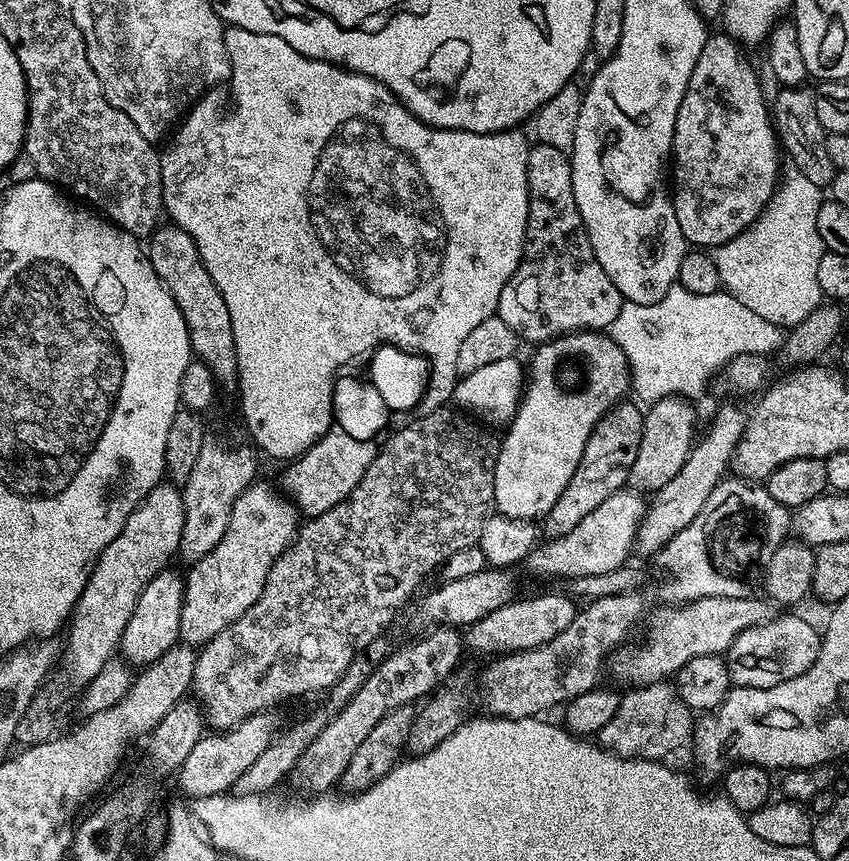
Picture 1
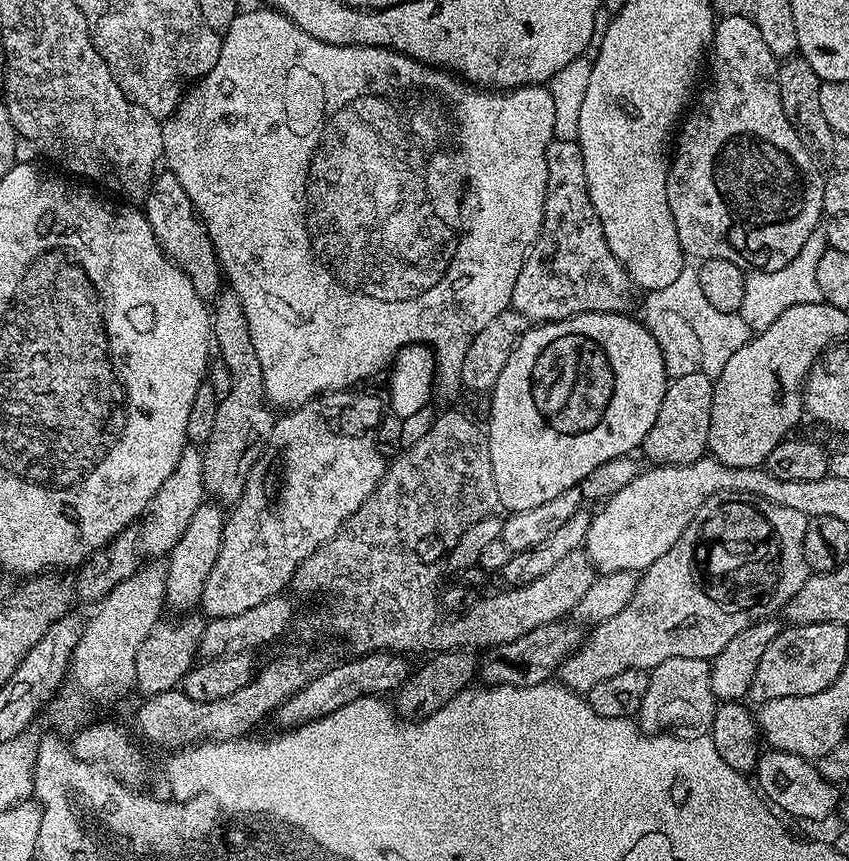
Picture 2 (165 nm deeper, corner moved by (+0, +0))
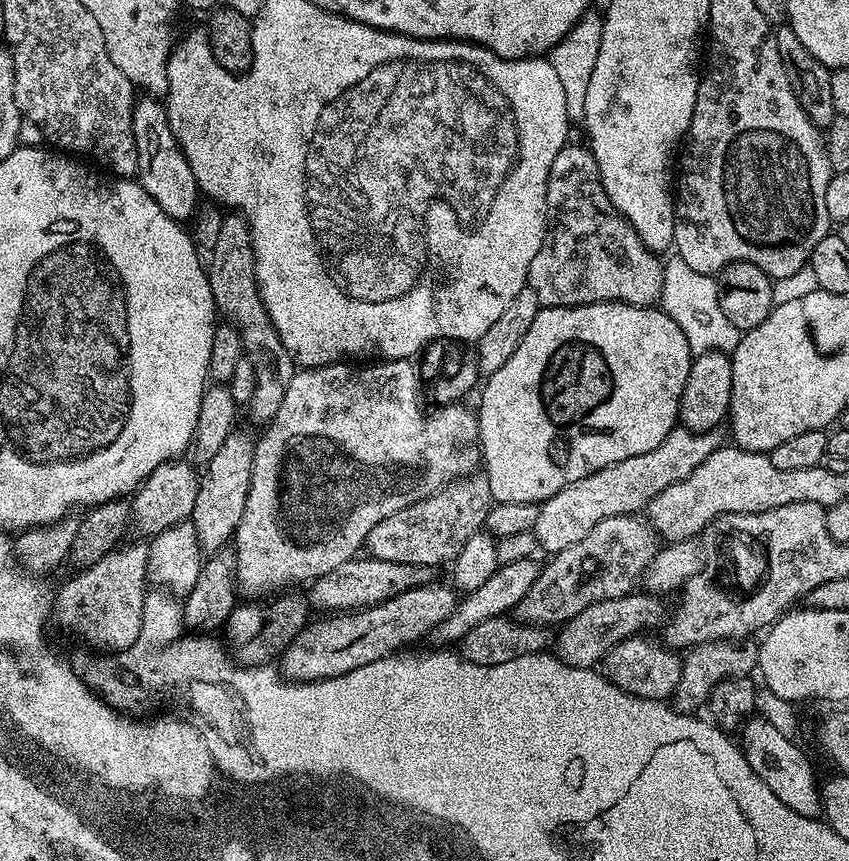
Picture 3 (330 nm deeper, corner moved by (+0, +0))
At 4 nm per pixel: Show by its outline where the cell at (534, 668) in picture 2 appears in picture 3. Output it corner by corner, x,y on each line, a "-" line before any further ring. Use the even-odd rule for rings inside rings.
645,591
623,596
622,598
610,598
606,602
594,602
594,606
586,606
582,614
570,618
554,636
554,655
556,659
566,662
570,666
579,668
596,668
603,661
604,656
618,642
628,640
631,636
643,633
643,628
650,628
666,616
664,604
659,595
647,594

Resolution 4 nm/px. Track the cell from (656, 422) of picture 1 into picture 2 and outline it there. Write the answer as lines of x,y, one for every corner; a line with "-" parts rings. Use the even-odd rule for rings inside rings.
701,372
669,379
662,398
662,408
658,410
654,426
650,426
642,445
642,452
652,459
649,461
653,465
693,464
708,452
713,383
713,377

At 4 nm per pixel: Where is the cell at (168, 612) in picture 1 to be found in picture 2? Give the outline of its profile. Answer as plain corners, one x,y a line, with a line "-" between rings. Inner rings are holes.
215,503
200,504
198,510
194,510
194,518
190,518
190,526
186,526
186,534
178,538
168,553
164,603
169,609
172,607
176,614
191,613
199,605
202,590
206,590
206,578
210,578
210,570
214,568
218,550
222,548
225,519
225,513

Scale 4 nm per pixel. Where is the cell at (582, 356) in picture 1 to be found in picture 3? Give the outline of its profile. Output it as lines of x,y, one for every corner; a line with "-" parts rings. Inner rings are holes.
579,304
577,308
545,308
541,307
538,318
530,330
526,330
526,338
518,345
518,350
502,370
491,373
483,381
484,393
480,396
478,419
480,421
480,450
482,453
482,474
490,482
490,494
497,504
502,502
526,502
527,504
543,504
558,490
567,484
578,482
606,466
614,466
614,462
622,462
622,458
634,458
634,454
646,454
654,450
666,439
680,419
680,399
686,386
686,378
690,378
690,366
694,354
686,342
686,334
674,318
670,318
656,306
635,308
632,304

